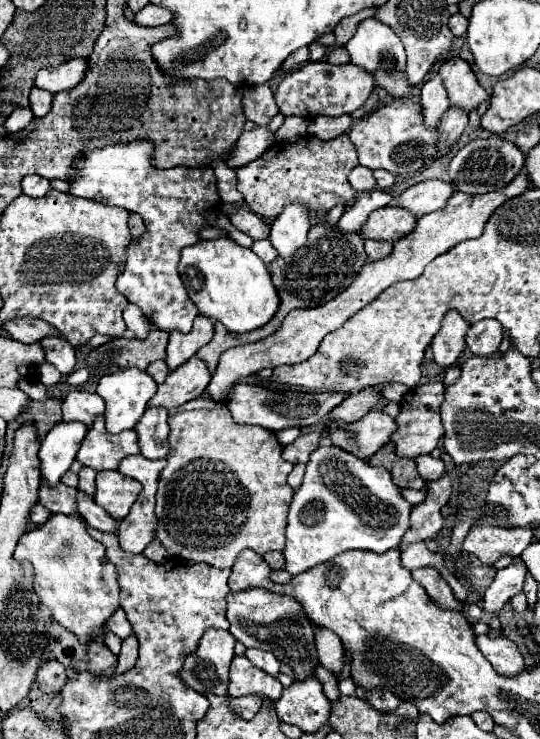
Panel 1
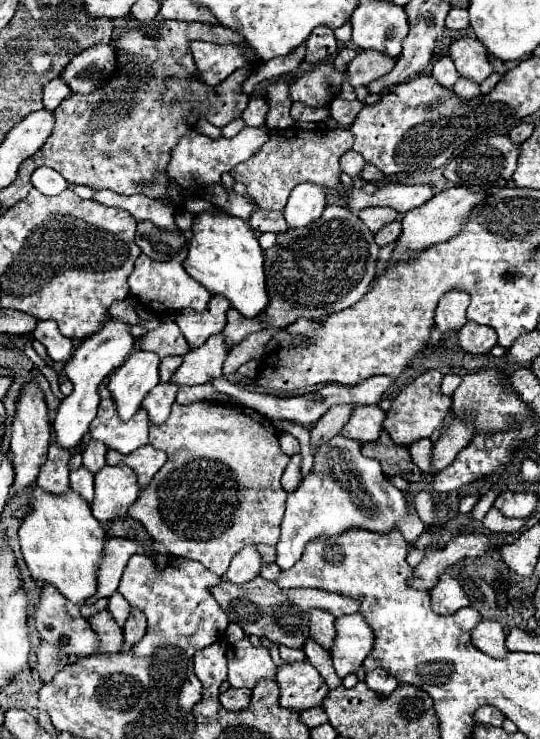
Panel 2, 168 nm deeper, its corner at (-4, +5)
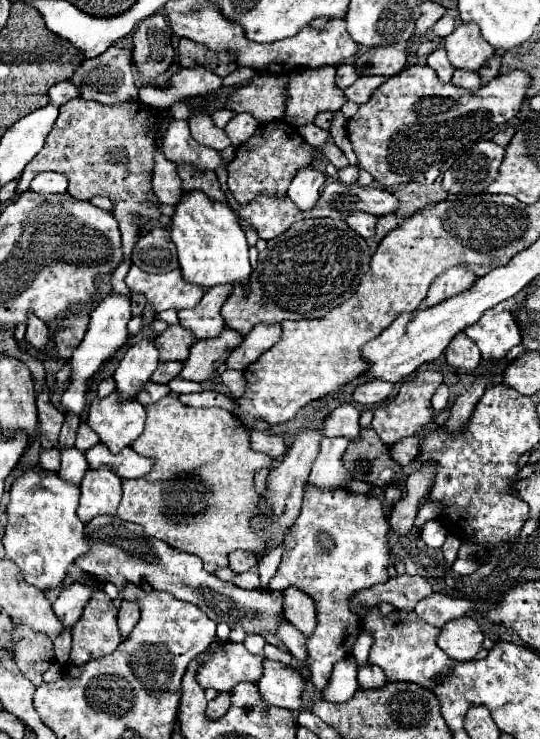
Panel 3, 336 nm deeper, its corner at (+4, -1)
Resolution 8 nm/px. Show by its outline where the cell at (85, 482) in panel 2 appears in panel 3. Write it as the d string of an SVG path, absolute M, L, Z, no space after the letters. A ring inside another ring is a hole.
M55 445L55 449L59 449L61 453L61 469L59 469L59 477L65 481L71 481L75 485L81 483L85 471L89 469L89 463L85 459L85 455L75 449L75 447L63 447L63 445Z

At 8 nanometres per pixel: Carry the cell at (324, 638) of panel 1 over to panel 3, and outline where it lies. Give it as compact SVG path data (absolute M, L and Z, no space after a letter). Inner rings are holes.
M287 587L283 591L283 615L293 623L303 635L311 635L315 629L315 603L297 587Z

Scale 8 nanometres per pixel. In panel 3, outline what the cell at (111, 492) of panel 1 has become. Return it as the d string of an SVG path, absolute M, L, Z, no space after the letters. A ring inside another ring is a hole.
M87 469L87 475L83 477L81 487L81 499L77 517L87 523L97 515L115 515L117 505L121 501L121 479L109 469Z

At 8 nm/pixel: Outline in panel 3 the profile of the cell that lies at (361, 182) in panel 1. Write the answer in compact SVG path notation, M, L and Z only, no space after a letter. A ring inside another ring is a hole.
M325 143L325 145L323 145L323 155L325 155L337 169L343 169L343 167L349 165L347 157L343 155L343 151L341 151L335 143Z

